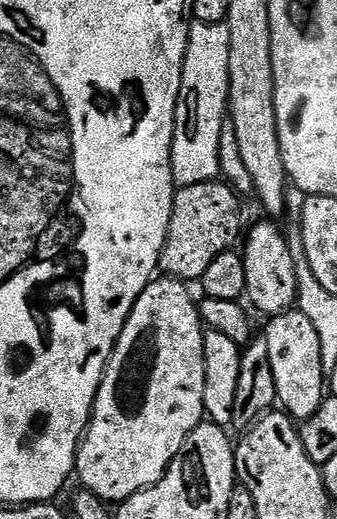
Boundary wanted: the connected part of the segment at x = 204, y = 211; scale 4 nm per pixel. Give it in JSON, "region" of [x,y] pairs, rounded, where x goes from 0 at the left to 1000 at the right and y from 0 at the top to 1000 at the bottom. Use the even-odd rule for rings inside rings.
{"region":[[[662,345],[540,358],[513,383],[501,445],[472,493],[472,518],[493,532],[546,545],[588,543],[602,536],[620,507],[688,478],[697,462],[712,462],[724,434],[709,420],[709,387],[712,374]]]}

